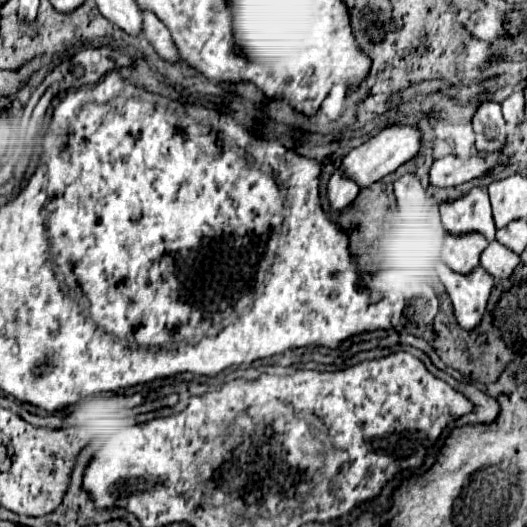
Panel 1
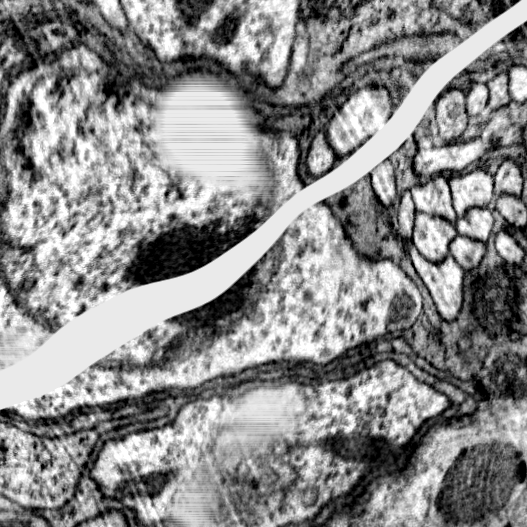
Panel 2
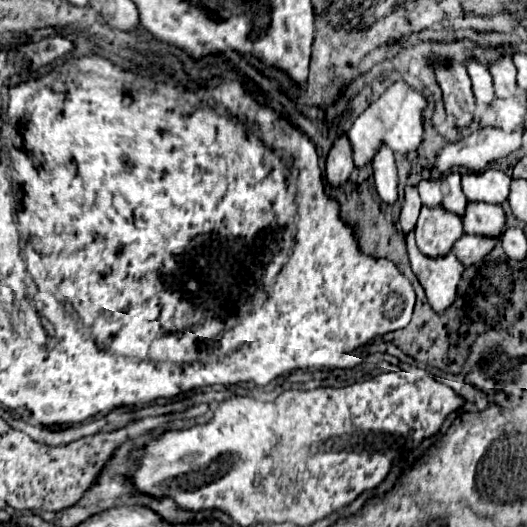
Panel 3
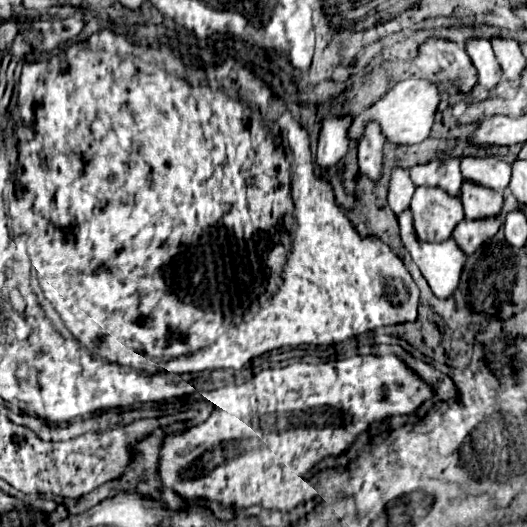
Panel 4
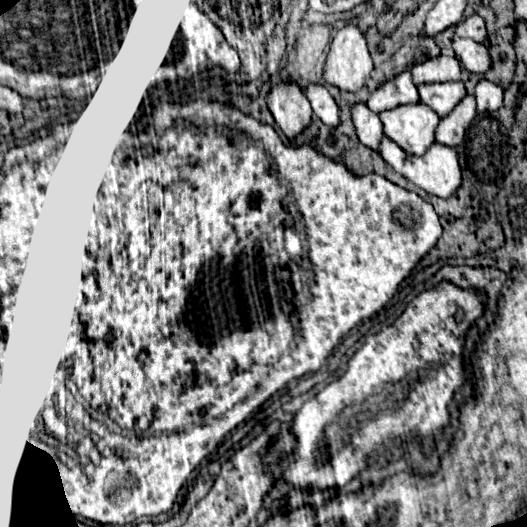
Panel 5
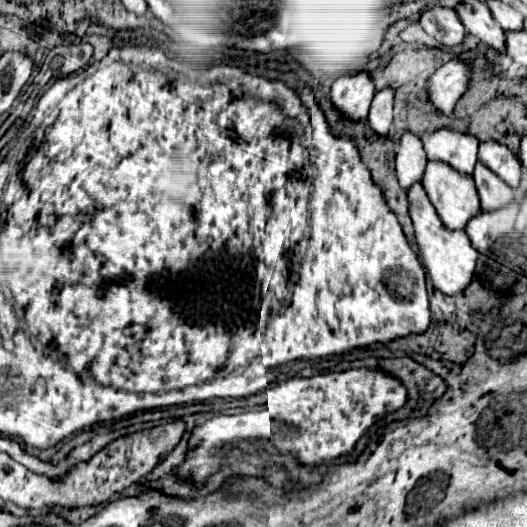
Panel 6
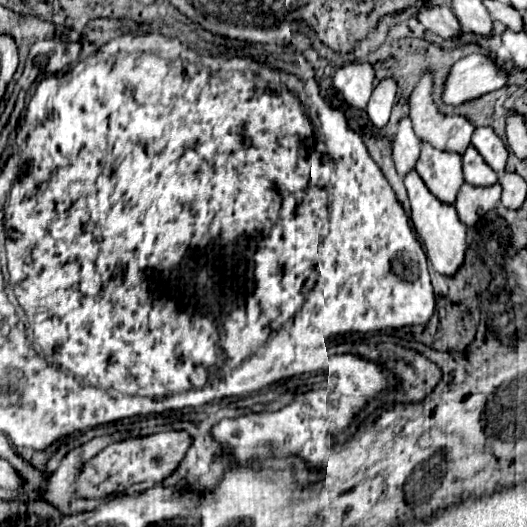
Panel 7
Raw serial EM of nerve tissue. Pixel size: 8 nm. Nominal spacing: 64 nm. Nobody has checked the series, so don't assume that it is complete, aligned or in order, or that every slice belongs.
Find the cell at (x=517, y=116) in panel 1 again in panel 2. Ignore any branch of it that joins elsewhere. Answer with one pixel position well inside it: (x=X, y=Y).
(x=477, y=99)

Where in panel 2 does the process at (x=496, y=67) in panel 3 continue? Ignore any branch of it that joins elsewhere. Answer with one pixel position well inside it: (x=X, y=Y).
(x=499, y=86)

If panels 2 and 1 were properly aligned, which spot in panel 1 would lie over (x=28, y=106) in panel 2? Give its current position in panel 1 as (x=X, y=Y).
(x=65, y=119)

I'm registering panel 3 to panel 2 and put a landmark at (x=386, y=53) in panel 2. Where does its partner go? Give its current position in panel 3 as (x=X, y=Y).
(x=404, y=65)

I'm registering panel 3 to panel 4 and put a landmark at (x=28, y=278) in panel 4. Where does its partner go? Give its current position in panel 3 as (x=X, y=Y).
(x=13, y=269)

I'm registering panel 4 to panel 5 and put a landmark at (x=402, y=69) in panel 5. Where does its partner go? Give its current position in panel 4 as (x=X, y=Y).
(x=455, y=145)

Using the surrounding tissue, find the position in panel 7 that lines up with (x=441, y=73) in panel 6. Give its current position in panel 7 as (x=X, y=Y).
(x=442, y=76)

